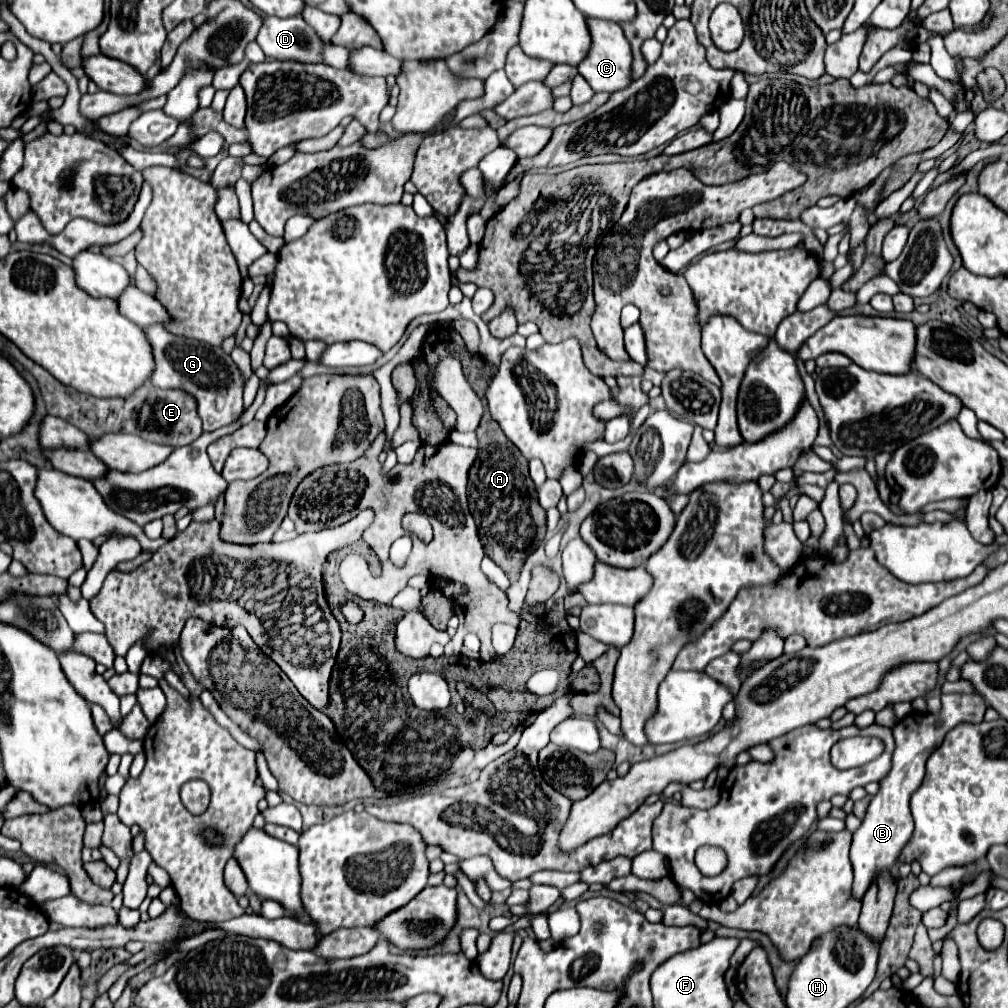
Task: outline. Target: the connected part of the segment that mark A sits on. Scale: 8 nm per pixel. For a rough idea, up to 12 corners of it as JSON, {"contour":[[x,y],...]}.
{"contour":[[483,418],[469,512],[517,580],[545,536],[523,454]]}

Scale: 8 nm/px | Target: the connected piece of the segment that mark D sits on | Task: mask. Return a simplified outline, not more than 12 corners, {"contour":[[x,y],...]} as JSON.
{"contour":[[301,14],[265,16],[257,44],[271,60],[323,64]]}

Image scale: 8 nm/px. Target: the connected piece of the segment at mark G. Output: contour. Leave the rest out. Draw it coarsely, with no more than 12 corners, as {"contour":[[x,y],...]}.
{"contour":[[143,328],[149,382],[199,402],[203,432],[243,412],[243,380],[221,348]]}

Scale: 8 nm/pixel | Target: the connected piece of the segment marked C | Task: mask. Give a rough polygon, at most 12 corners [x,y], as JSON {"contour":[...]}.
{"contour":[[587,18],[591,46],[579,74],[595,92],[631,82],[619,24]]}

